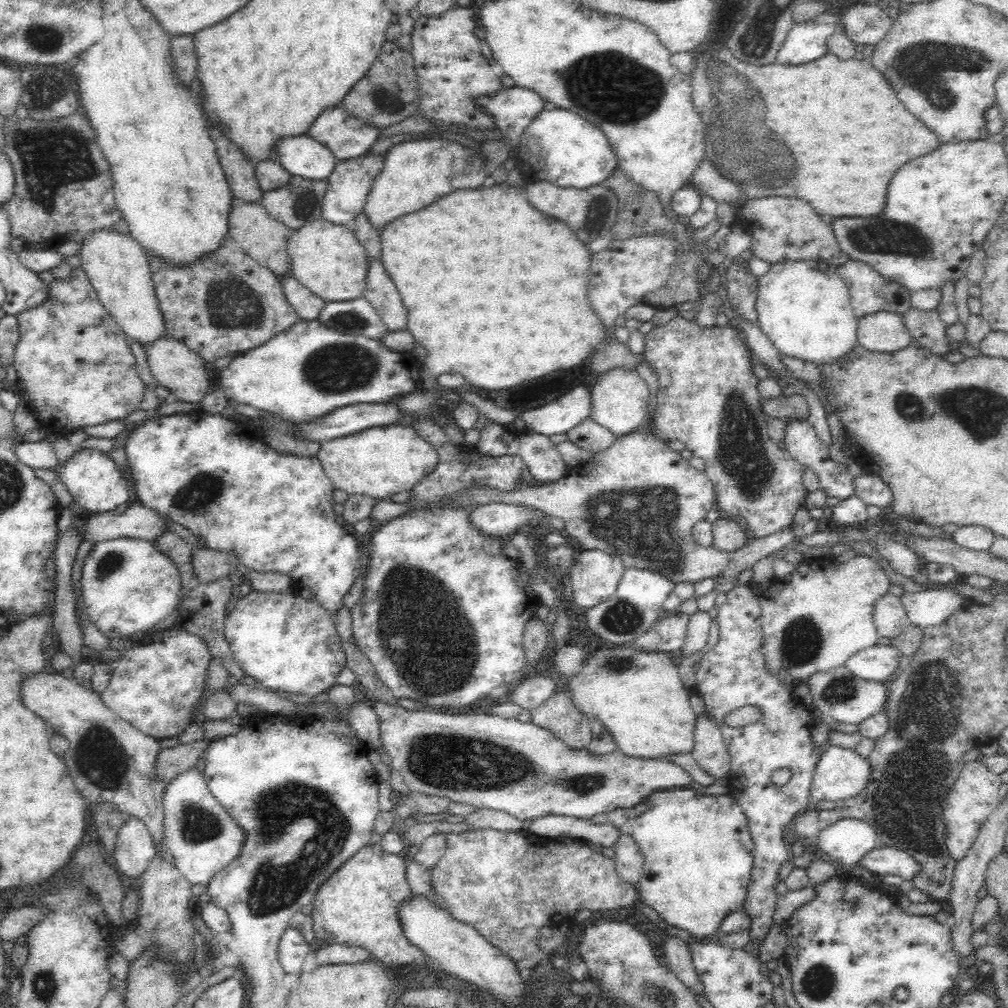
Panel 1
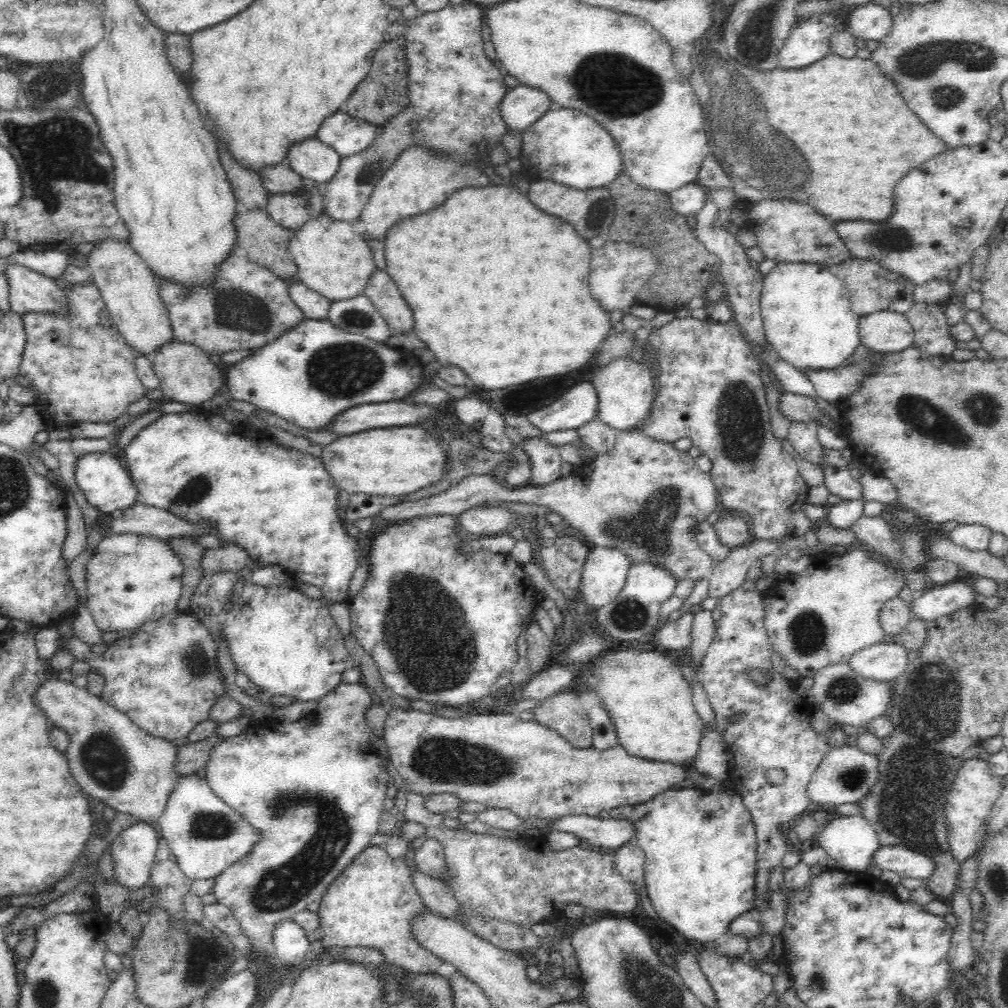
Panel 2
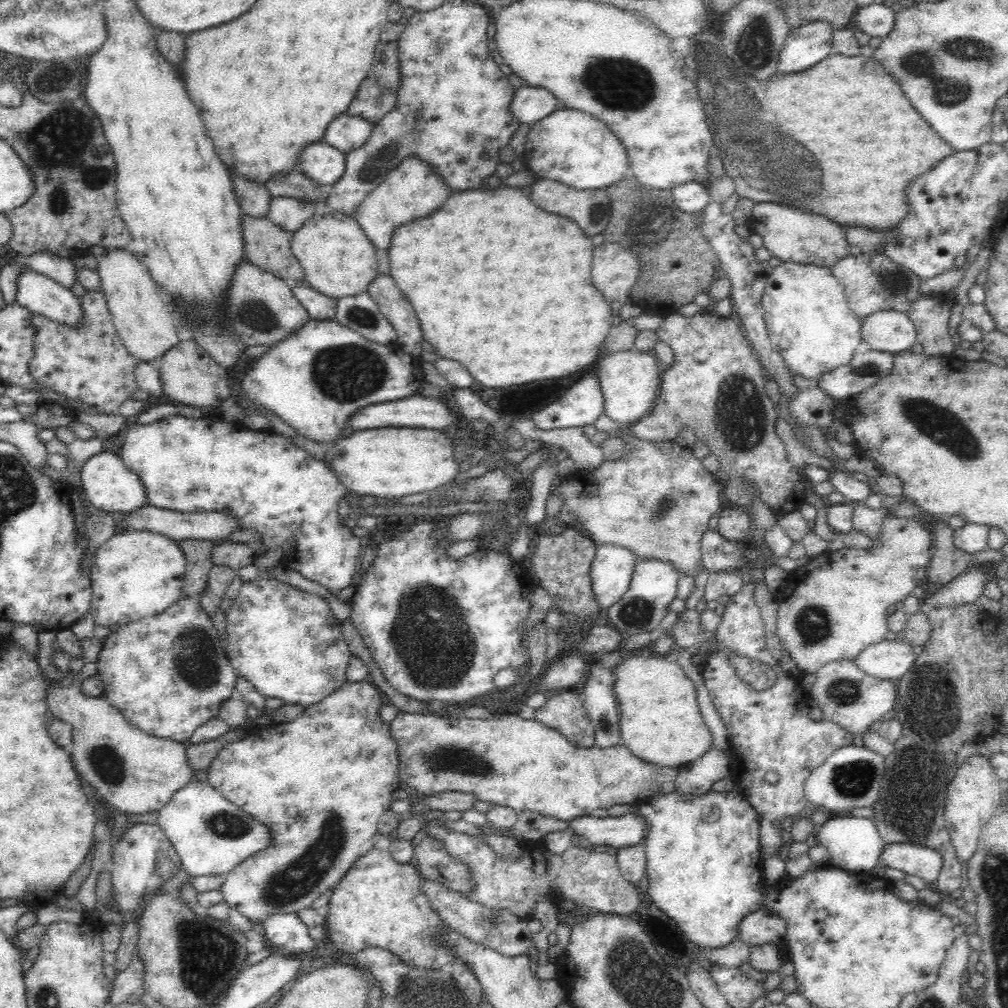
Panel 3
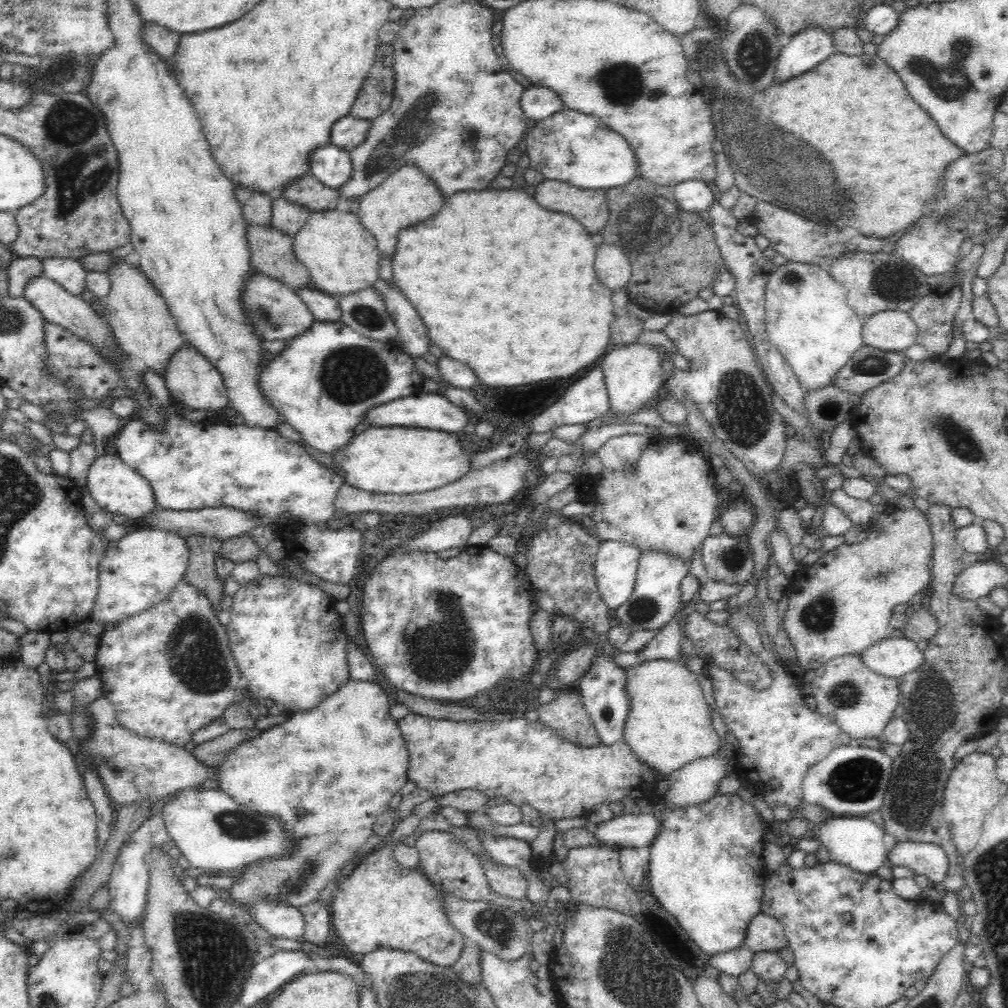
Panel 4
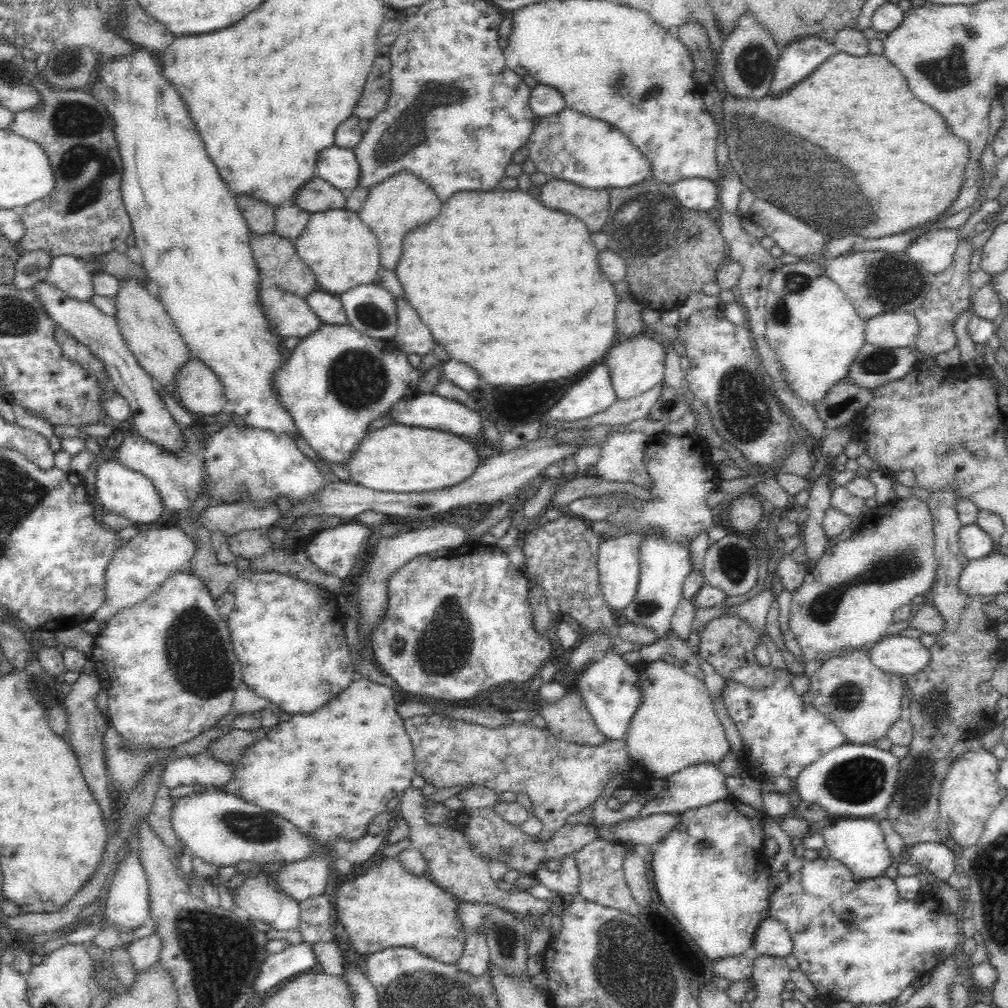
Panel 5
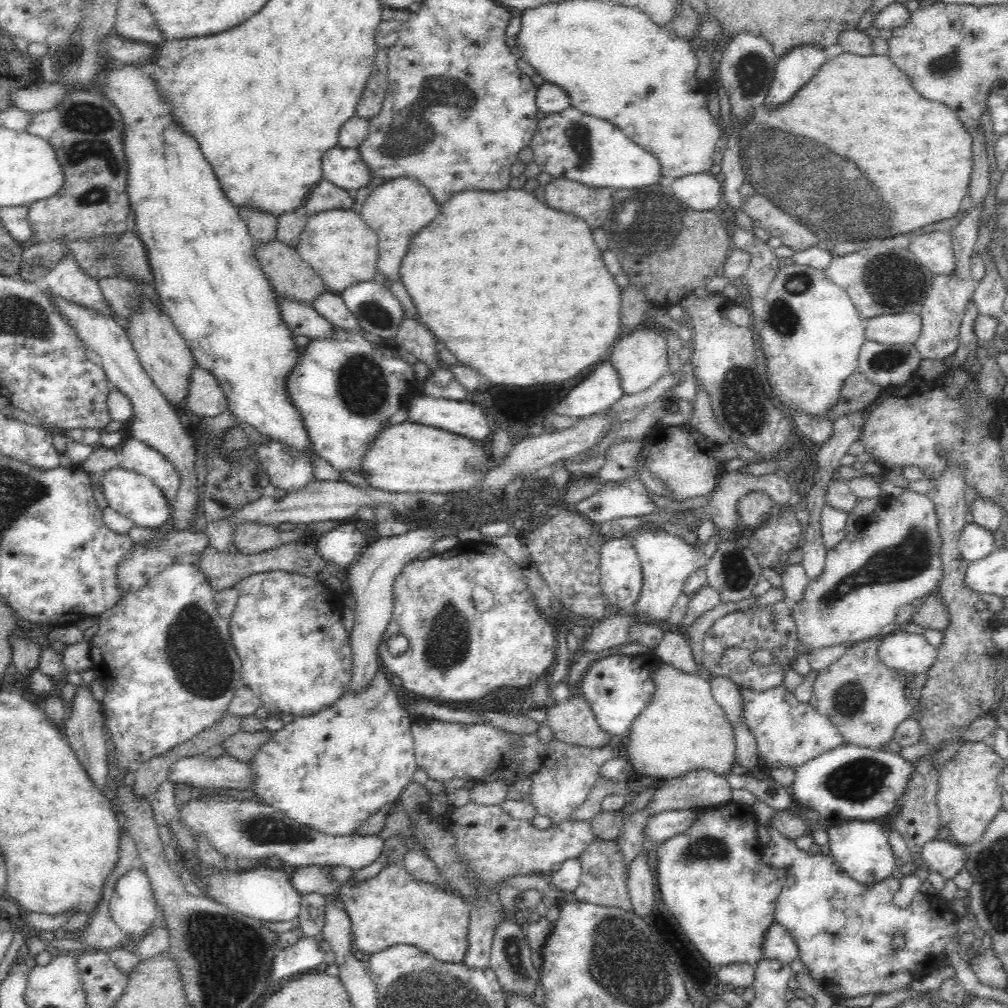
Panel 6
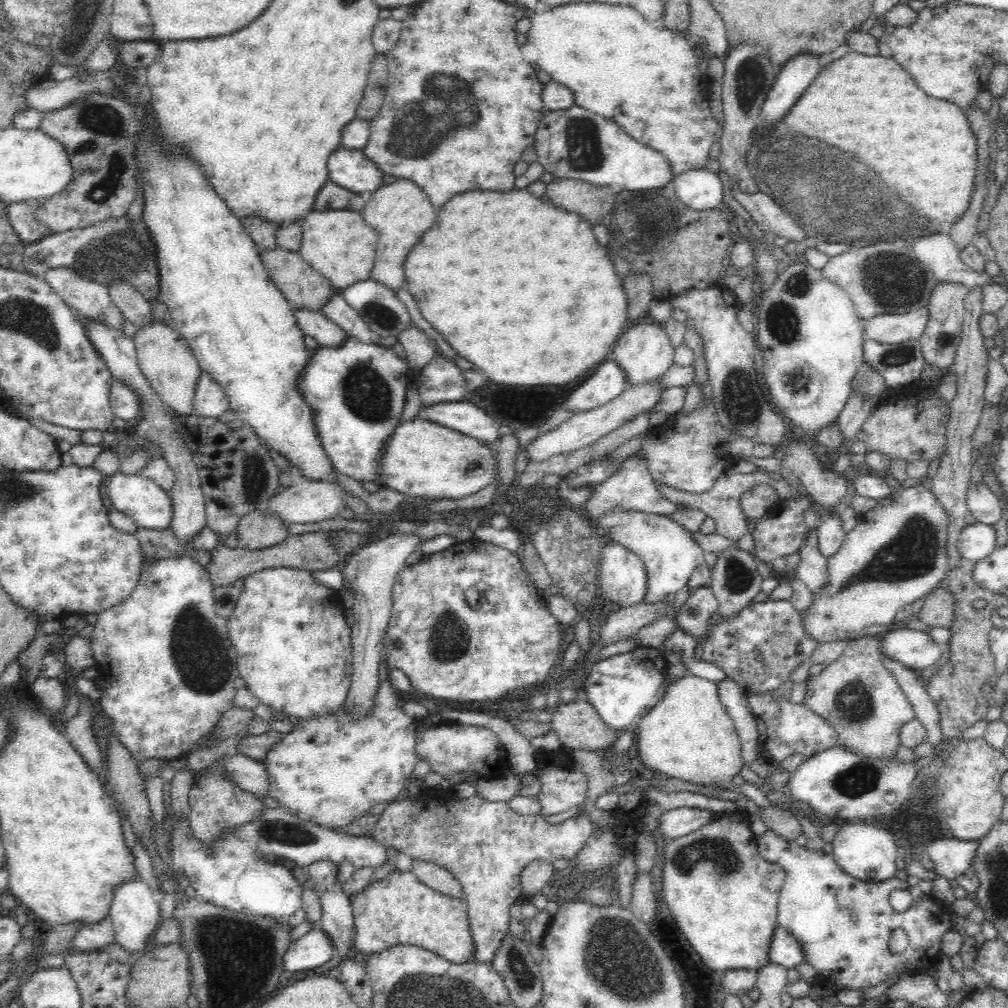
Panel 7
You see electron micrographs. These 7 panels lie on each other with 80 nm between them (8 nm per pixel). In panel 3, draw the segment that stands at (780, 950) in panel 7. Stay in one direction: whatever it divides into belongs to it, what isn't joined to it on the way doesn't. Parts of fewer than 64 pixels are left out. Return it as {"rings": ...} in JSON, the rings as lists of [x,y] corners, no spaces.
{"rings":[[[764,907],[742,919],[737,927],[737,937],[749,947],[767,943],[777,945],[780,939],[785,936],[786,922],[780,915],[770,913]]]}

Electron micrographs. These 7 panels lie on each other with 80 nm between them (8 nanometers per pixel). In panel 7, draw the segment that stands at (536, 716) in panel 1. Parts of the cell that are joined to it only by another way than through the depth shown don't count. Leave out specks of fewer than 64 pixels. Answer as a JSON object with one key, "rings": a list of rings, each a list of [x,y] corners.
{"rings":[[[580,695],[569,703],[561,702],[552,712],[550,728],[568,750],[601,752],[620,739],[619,732],[607,727],[596,709]]]}

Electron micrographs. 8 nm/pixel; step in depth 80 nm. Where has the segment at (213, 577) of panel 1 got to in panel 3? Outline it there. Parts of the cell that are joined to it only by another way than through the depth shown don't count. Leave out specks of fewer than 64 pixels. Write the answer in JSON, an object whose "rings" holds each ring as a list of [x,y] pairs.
{"rings":[[[225,542],[215,546],[211,550],[211,566],[228,566],[233,569],[241,569],[244,566],[253,564],[257,557],[254,546],[247,543]]]}

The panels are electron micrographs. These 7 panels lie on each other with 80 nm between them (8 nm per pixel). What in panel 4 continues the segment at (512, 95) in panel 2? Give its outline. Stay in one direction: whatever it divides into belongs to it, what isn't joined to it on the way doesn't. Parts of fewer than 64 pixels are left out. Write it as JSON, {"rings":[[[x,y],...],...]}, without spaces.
{"rings":[[[532,84],[524,87],[518,105],[531,123],[544,120],[564,107],[560,97],[552,89]]]}

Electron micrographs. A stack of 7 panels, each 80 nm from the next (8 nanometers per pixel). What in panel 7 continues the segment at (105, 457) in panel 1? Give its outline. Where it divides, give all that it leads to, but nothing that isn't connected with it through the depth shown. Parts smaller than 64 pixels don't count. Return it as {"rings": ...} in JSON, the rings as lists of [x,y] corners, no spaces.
{"rings":[[[119,470],[110,476],[108,498],[116,510],[132,518],[139,528],[156,530],[169,529],[172,519],[172,501],[163,488],[152,482],[148,477],[138,474],[124,474]]]}

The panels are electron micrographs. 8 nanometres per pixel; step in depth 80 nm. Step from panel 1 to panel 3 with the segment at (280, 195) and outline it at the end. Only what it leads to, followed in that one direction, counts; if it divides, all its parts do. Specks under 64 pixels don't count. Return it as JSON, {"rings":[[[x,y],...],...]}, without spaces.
{"rings":[[[278,196],[271,198],[266,217],[294,233],[320,210],[321,207],[313,200]]]}

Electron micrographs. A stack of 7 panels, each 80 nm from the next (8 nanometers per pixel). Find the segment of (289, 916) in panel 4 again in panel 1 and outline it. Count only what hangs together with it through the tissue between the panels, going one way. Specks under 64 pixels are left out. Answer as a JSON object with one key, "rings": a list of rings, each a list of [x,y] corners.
{"rings":[[[286,928],[278,947],[279,961],[286,974],[302,974],[309,967],[314,950],[304,936],[294,928]]]}

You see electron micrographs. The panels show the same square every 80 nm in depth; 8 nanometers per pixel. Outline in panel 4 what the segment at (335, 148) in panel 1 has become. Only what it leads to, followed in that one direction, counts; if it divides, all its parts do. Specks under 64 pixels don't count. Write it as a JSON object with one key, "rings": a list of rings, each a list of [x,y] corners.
{"rings":[[[350,114],[334,122],[330,130],[328,144],[351,151],[355,146],[362,144],[368,134],[370,122],[366,119],[356,118]]]}

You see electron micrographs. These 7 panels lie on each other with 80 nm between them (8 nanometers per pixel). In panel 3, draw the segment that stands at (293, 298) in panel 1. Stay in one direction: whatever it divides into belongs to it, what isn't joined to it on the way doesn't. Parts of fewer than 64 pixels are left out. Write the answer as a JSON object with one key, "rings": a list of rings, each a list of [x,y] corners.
{"rings":[[[303,283],[292,284],[291,291],[298,302],[304,306],[309,318],[320,320],[334,317],[337,299],[327,297]]]}

